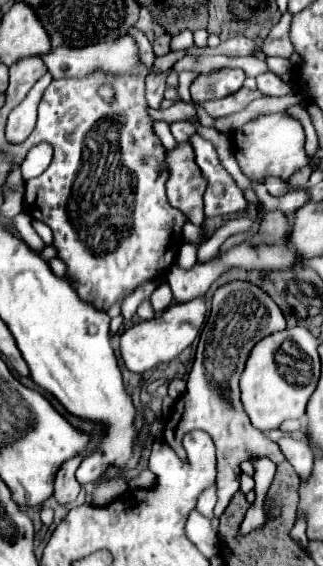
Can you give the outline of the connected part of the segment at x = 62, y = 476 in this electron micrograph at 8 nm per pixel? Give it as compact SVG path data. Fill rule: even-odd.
M75 456L75 458L69 458L61 470L57 472L57 478L55 478L55 492L53 492L53 498L59 502L59 504L69 504L77 498L77 494L81 492L81 484L77 482L75 478L75 470L79 468L81 464L81 456Z

